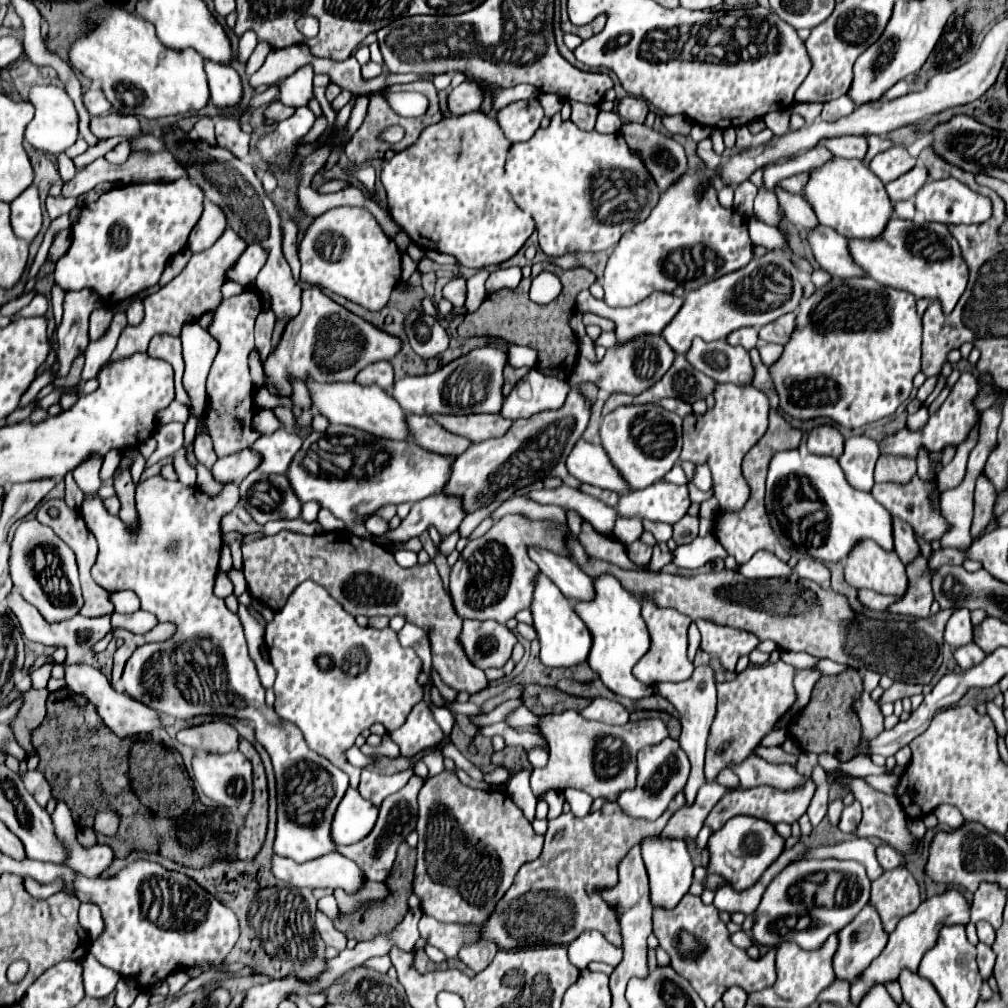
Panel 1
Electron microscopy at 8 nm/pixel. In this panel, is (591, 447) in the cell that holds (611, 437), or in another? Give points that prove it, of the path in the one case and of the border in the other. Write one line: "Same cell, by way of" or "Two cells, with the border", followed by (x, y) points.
Two cells, with the border (602, 419), (602, 425), (600, 425), (602, 447), (610, 458), (611, 464), (617, 469), (619, 476), (622, 476), (622, 479), (626, 481), (631, 490)

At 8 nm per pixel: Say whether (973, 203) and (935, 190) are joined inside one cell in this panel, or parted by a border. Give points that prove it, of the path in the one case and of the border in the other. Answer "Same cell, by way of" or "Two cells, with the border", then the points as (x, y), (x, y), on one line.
Same cell, by way of (954, 194)

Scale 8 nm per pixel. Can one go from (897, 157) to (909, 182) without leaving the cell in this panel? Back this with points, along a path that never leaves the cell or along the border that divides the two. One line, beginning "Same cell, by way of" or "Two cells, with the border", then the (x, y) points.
Two cells, with the border (885, 184), (898, 179), (898, 177), (913, 169), (915, 164), (918, 163)

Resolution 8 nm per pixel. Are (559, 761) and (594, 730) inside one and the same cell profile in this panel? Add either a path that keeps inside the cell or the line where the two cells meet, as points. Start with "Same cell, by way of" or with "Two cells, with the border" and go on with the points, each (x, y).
Same cell, by way of (576, 757)

